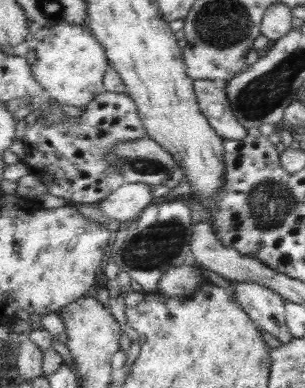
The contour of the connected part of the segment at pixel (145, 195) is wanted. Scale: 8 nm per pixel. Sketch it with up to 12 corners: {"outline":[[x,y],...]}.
{"outline":[[126,182],[99,206],[106,216],[137,221],[151,203],[147,182]]}

